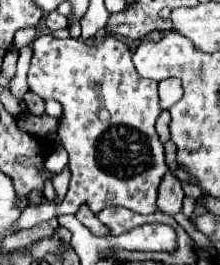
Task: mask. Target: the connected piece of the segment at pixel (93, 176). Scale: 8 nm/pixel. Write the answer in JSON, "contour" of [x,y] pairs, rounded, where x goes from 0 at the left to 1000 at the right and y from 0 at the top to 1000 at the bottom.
{"contour":[[[186,132],[150,155],[141,177],[150,223],[132,253],[132,343],[177,358],[186,374],[250,374],[286,396],[286,449],[259,509],[314,577],[323,691],[286,758],[132,774],[95,804],[95,826],[77,826],[77,872],[141,864],[168,842],[305,804],[341,811],[368,774],[395,774],[423,804],[450,804],[468,781],[505,774],[550,774],[641,811],[705,804],[714,706],[768,638],[741,585],[741,540],[723,532],[723,509],[705,494],[705,457],[732,434],[714,306],[650,298],[605,253],[586,177],[505,132],[432,170],[395,170],[368,147],[323,140],[259,147],[241,132]]]}

